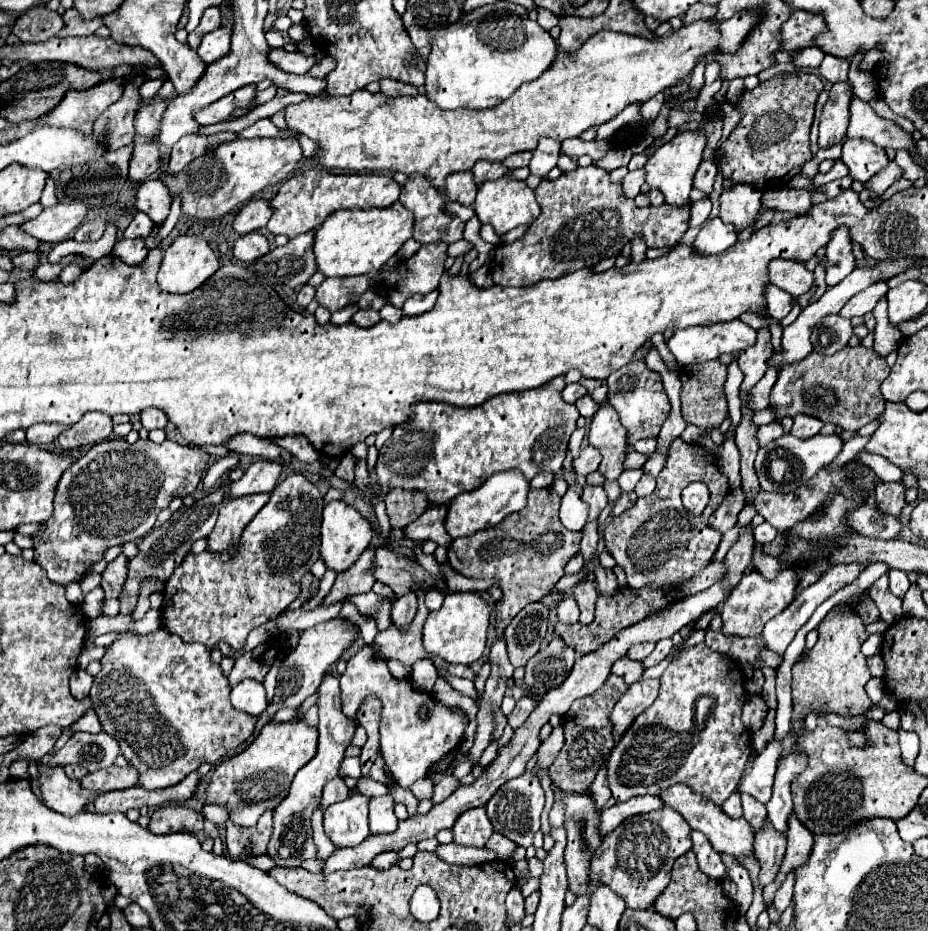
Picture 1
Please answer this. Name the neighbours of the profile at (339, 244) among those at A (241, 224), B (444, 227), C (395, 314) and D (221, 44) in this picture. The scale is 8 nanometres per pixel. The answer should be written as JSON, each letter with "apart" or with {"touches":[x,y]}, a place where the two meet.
{"A":"apart","B":{"touches":[410,212]},"C":"apart","D":"apart"}

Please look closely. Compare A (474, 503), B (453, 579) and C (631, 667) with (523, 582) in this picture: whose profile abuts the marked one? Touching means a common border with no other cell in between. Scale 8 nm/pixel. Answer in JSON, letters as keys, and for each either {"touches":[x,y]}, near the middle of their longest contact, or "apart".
{"A":{"touches":[497,522]},"B":{"touches":[467,576]},"C":"apart"}

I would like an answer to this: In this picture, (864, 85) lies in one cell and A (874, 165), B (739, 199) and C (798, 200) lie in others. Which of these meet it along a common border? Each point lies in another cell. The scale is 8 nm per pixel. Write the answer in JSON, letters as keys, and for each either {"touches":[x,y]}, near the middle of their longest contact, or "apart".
{"A":"apart","B":"apart","C":"apart"}

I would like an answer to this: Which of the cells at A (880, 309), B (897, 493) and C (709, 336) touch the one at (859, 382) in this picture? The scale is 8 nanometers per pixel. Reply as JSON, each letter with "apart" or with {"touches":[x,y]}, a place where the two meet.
{"A":{"touches":[877,353]},"B":"apart","C":"apart"}

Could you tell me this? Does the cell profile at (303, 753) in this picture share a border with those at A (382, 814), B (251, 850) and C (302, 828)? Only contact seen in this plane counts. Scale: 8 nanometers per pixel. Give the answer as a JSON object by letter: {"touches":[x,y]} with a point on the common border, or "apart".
{"A":"apart","B":{"touches":[250,826]},"C":{"touches":[300,768]}}

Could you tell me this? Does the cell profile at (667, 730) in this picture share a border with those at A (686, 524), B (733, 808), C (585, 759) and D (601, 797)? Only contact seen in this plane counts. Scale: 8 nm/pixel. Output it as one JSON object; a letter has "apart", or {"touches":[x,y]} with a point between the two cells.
{"A":"apart","B":{"touches":[728,797]},"C":{"touches":[610,752]},"D":{"touches":[606,780]}}

